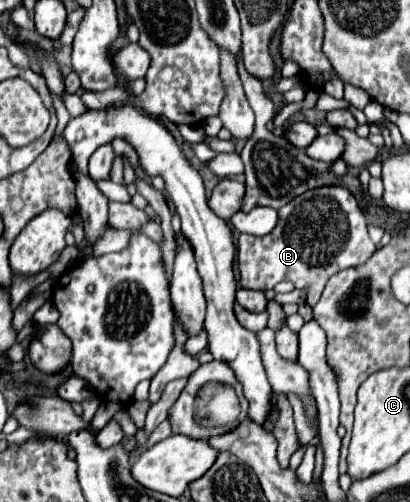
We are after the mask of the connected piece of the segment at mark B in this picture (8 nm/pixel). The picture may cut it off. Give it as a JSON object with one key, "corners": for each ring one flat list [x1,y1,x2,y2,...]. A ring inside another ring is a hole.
{"corners":[[344,186,316,188,306,194,296,196,294,200,290,200,286,206,280,208,278,224,270,234,266,234,266,236,240,234,238,244,236,244,240,286,264,290,264,288,268,288,268,284,274,284,274,280,290,280,290,282,294,282,296,288,308,288,308,304,314,306,330,276,334,276,336,272,340,272,344,268,364,264,372,256,374,250,376,250,376,244,368,238,364,214,362,214,356,198,352,196,352,192]]}

